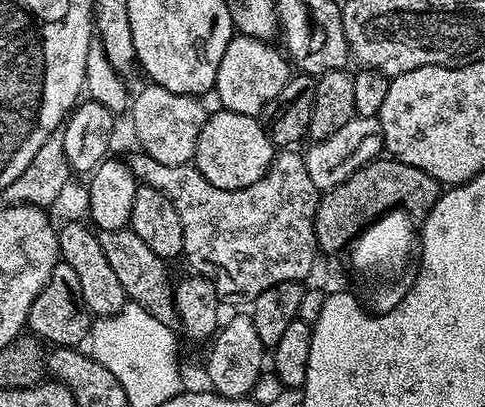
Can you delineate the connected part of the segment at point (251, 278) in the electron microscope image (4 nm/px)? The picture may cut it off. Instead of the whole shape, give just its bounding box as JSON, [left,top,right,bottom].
[127,151,319,305]

